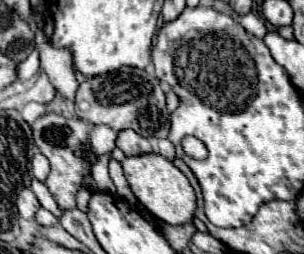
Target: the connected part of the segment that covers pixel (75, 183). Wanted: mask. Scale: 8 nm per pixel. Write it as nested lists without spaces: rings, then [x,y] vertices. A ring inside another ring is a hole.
[[[49,112],[49,114],[39,116],[31,128],[33,128],[35,146],[51,164],[51,172],[45,180],[45,186],[53,194],[59,210],[75,208],[75,196],[83,188],[83,176],[87,176],[91,172],[91,166],[97,162],[97,154],[91,150],[89,140],[87,140],[91,126],[83,122],[81,118],[65,118],[61,114]],[[77,152],[83,152],[85,156],[81,158],[77,156]]]

